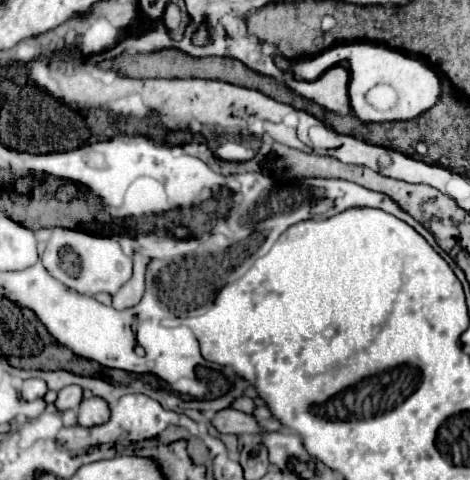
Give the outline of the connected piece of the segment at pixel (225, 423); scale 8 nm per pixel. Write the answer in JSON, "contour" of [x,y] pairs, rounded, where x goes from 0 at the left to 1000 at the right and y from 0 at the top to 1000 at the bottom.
{"contour":[[[479,850],[453,863],[449,871],[453,888],[470,900],[470,904],[560,904],[555,888],[547,888],[547,879],[538,879],[534,863],[496,854],[496,850]]]}

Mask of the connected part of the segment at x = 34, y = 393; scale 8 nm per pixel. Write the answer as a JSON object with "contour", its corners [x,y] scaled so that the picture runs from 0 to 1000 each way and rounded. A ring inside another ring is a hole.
{"contour":[[[62,788],[62,792],[49,796],[45,821],[49,821],[49,833],[66,838],[66,833],[79,833],[79,829],[91,829],[100,813],[104,808],[96,804],[96,796],[87,788]]]}

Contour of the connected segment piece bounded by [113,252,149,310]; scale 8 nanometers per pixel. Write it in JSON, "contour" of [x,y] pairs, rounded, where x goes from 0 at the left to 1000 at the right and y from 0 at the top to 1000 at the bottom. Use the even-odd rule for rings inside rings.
{"contour":[[[287,529],[283,533],[283,575],[253,600],[253,608],[240,617],[240,642],[266,646],[296,633],[304,608],[309,608],[309,558],[317,550],[317,533]]]}

